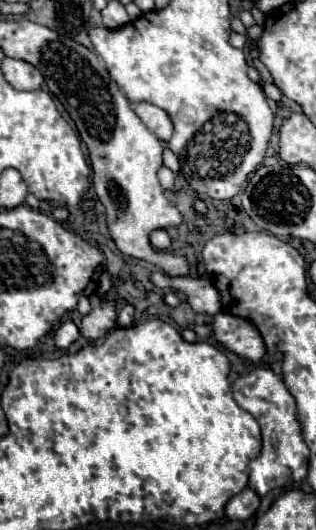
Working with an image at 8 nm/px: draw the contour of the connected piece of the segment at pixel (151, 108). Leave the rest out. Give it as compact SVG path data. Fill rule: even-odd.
M137 103L135 105L135 113L139 115L139 119L163 141L167 141L173 135L173 125L167 117L167 113L151 103Z

